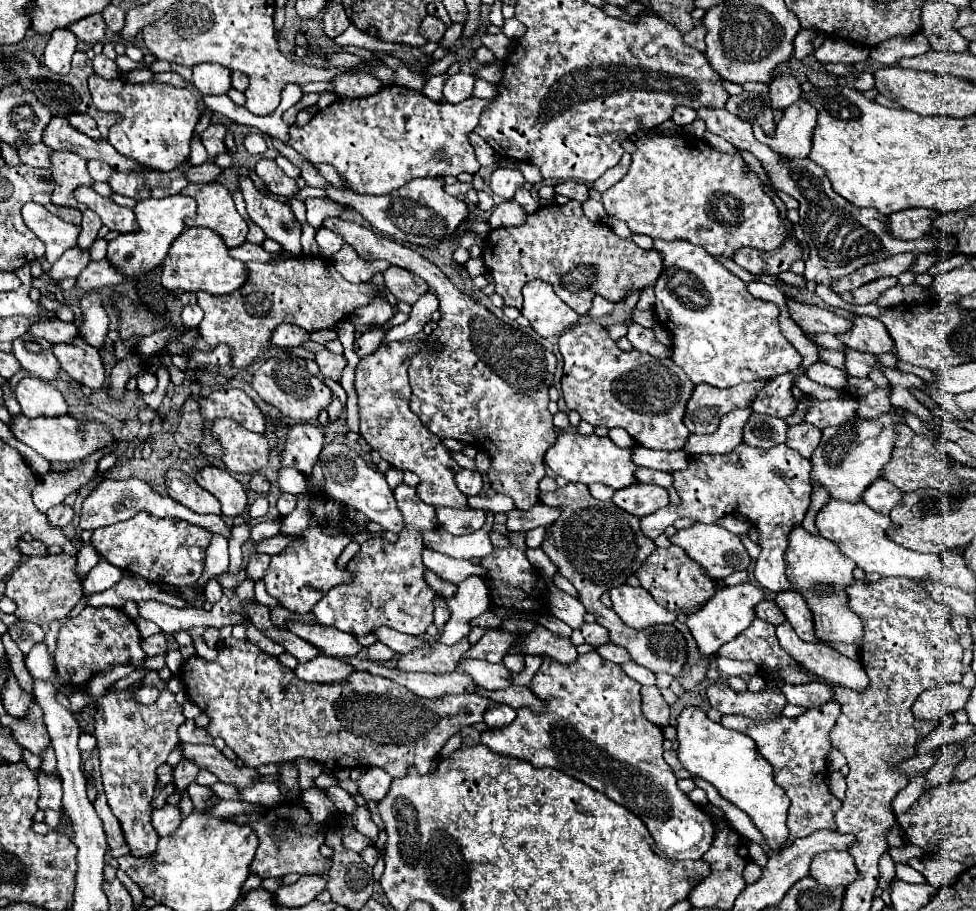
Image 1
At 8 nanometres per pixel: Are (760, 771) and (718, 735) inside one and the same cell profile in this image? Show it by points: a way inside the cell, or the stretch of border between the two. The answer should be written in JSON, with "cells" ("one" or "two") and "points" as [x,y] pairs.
{"cells":"one","points":[[718,744]]}

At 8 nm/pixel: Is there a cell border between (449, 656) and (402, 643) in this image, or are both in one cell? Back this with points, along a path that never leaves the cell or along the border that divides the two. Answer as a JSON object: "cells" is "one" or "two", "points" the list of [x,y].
{"cells":"two","points":[[400,656],[404,655],[405,653],[410,653],[411,651],[417,650],[418,648],[423,648],[424,646],[426,646],[426,642]]}

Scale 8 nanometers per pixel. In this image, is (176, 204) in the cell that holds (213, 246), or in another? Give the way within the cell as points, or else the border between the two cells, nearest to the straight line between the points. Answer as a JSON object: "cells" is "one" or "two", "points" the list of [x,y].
{"cells":"two","points":[[160,268],[163,259],[168,255],[173,241],[187,227]]}

